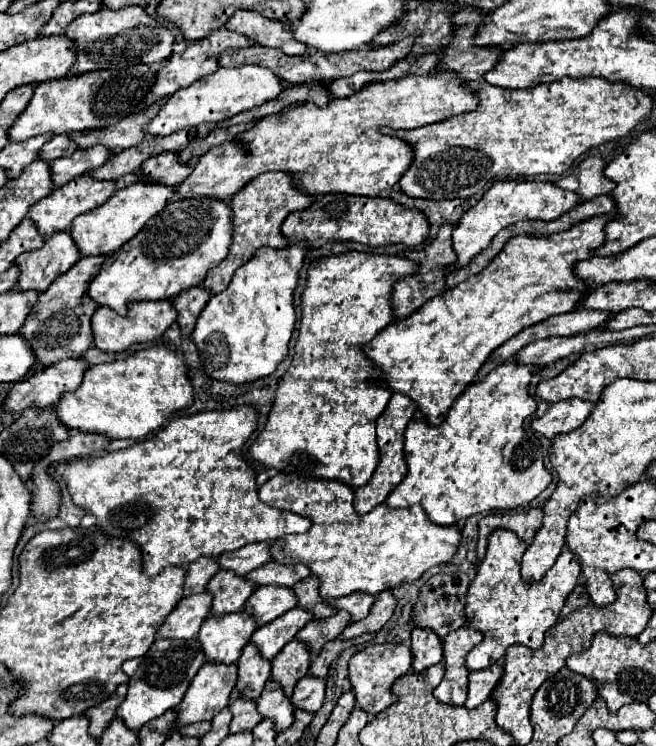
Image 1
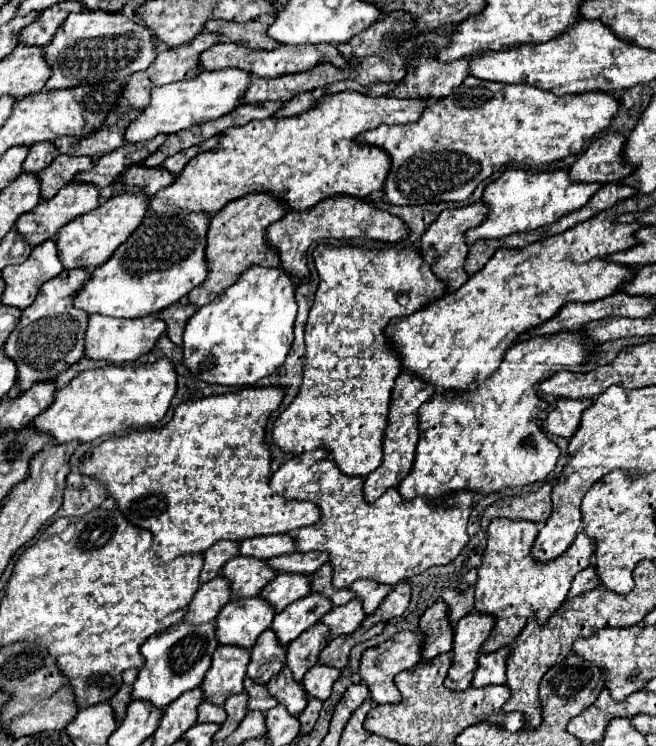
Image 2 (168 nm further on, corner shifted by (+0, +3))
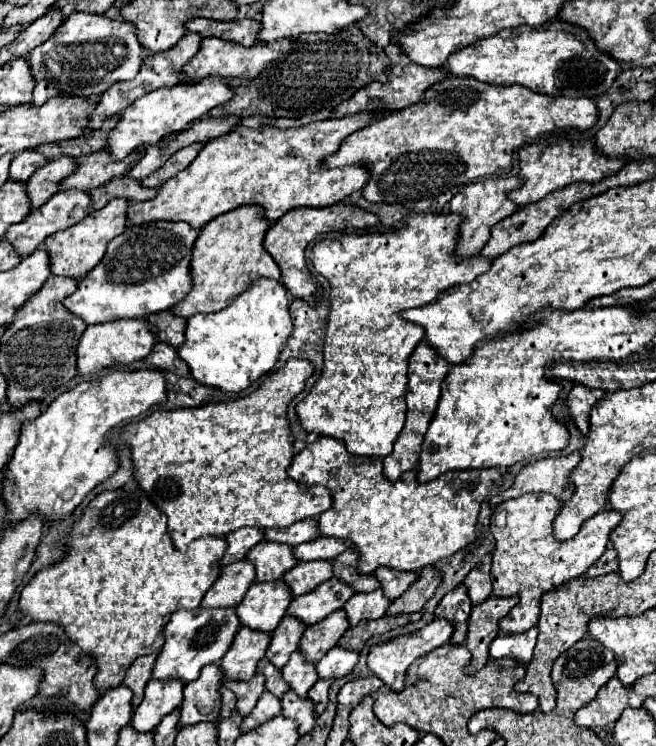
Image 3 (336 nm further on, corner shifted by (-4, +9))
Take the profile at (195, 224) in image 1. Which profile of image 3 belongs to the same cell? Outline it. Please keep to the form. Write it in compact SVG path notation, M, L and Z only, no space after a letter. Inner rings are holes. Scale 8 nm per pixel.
M158 220L148 224L130 226L124 234L116 236L106 250L106 256L92 268L80 282L78 290L64 300L64 306L80 316L88 324L110 322L118 318L146 318L148 314L170 310L176 302L180 302L192 288L192 274L190 274L190 260L192 248L198 238L200 230L192 228L186 222L172 222L172 220Z

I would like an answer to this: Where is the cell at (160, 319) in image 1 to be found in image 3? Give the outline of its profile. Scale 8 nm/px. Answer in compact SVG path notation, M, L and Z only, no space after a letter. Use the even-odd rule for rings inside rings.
M146 318L134 320L112 320L104 324L90 324L80 338L78 344L78 372L80 374L94 374L104 366L124 366L132 360L142 360L148 356L152 346L156 344L156 332Z

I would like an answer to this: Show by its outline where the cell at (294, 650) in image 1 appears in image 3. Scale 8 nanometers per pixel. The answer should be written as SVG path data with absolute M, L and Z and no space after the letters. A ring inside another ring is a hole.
M342 610L332 612L332 616L326 616L320 624L312 624L304 630L300 640L300 652L302 656L316 664L330 648L338 644L338 640L348 630L348 618Z

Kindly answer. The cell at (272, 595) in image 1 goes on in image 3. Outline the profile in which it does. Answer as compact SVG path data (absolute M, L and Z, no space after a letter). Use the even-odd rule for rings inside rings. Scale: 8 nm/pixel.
M316 560L316 564L298 562L292 570L284 574L282 580L288 584L292 596L300 596L314 590L318 584L326 582L328 578L332 578L332 564L324 564L324 560L320 562Z

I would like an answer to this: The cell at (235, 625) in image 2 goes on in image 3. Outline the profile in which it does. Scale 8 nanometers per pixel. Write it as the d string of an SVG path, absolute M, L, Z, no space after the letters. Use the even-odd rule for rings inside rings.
M282 580L252 584L242 602L236 606L236 614L242 626L272 632L286 614L290 600L292 594Z

